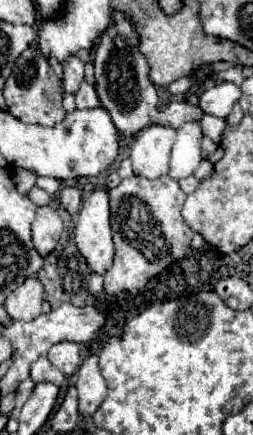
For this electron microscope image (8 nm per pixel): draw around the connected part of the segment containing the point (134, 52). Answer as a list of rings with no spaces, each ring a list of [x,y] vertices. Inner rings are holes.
[[[125,18],[121,24],[113,24],[107,28],[107,32],[99,38],[95,46],[95,88],[101,100],[101,106],[109,112],[111,120],[115,122],[117,130],[125,136],[133,136],[135,132],[143,130],[151,124],[163,124],[171,128],[179,128],[181,124],[189,120],[201,120],[203,110],[199,106],[191,106],[187,102],[173,102],[169,108],[159,110],[160,99],[156,87],[147,78],[147,62],[143,54],[137,50],[137,34],[131,26],[131,22]]]

